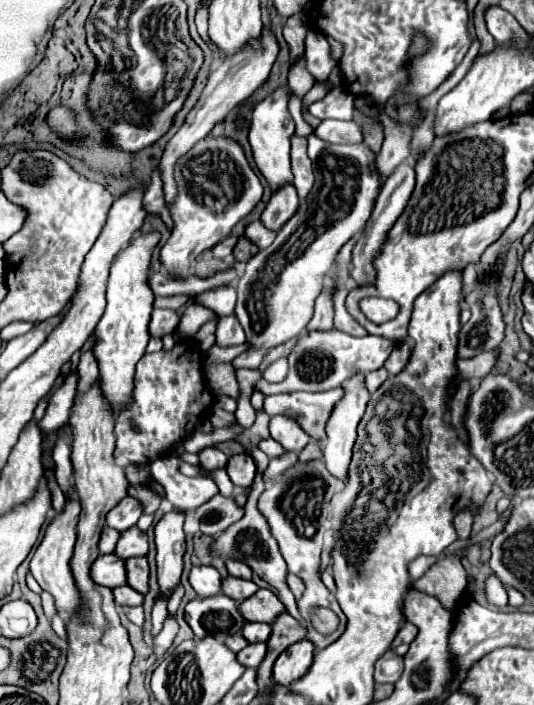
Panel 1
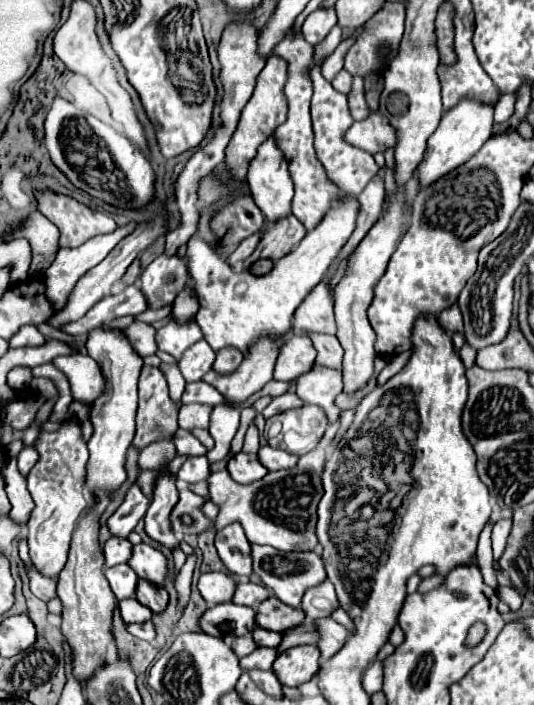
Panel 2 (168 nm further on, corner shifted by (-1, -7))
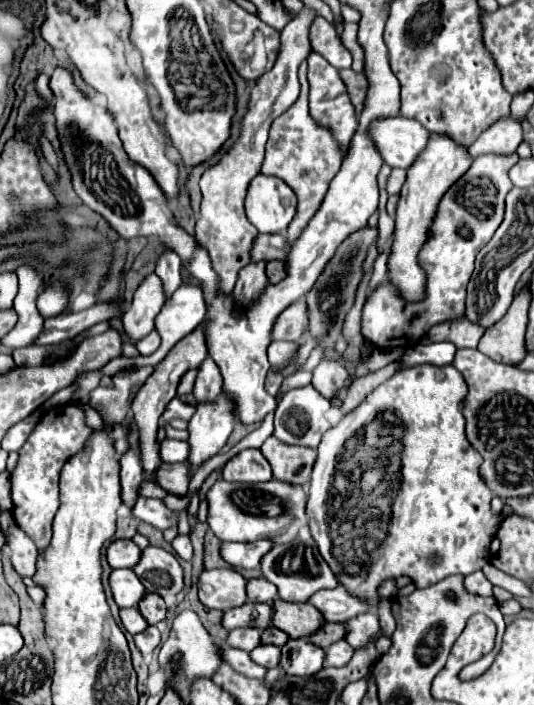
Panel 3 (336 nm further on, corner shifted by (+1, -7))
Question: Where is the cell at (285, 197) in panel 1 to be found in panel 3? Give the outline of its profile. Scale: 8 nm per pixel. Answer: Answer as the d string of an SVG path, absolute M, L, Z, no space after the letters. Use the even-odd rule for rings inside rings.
M260 260L260 262L250 262L250 266L244 266L244 270L240 270L234 288L234 300L240 302L240 306L248 306L266 288L268 278L264 274L264 268L266 262Z

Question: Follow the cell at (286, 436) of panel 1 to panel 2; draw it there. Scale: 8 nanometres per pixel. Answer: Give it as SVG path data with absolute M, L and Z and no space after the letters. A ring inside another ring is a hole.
M304 404L300 408L290 408L268 418L264 436L270 446L302 456L318 446L326 426L328 426L326 412L320 406ZM276 422L278 430L272 430Z

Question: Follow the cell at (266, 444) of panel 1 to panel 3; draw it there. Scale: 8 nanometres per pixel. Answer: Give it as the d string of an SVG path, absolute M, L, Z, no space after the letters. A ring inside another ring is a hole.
M270 436L260 450L268 460L268 464L272 466L276 480L304 484L310 478L310 472L316 460L316 450L288 446L276 440L274 436Z

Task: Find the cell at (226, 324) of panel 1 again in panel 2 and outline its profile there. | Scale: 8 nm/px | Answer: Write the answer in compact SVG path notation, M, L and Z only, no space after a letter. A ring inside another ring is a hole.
M226 348L226 350L220 350L216 354L212 370L218 372L218 374L232 374L240 366L240 362L242 362L242 354L238 354L236 350Z

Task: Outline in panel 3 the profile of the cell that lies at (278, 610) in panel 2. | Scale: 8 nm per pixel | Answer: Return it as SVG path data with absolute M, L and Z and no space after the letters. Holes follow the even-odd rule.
M274 600L272 608L272 626L284 630L290 638L306 638L324 624L322 614L314 606L310 606L310 602L292 604L284 600Z

